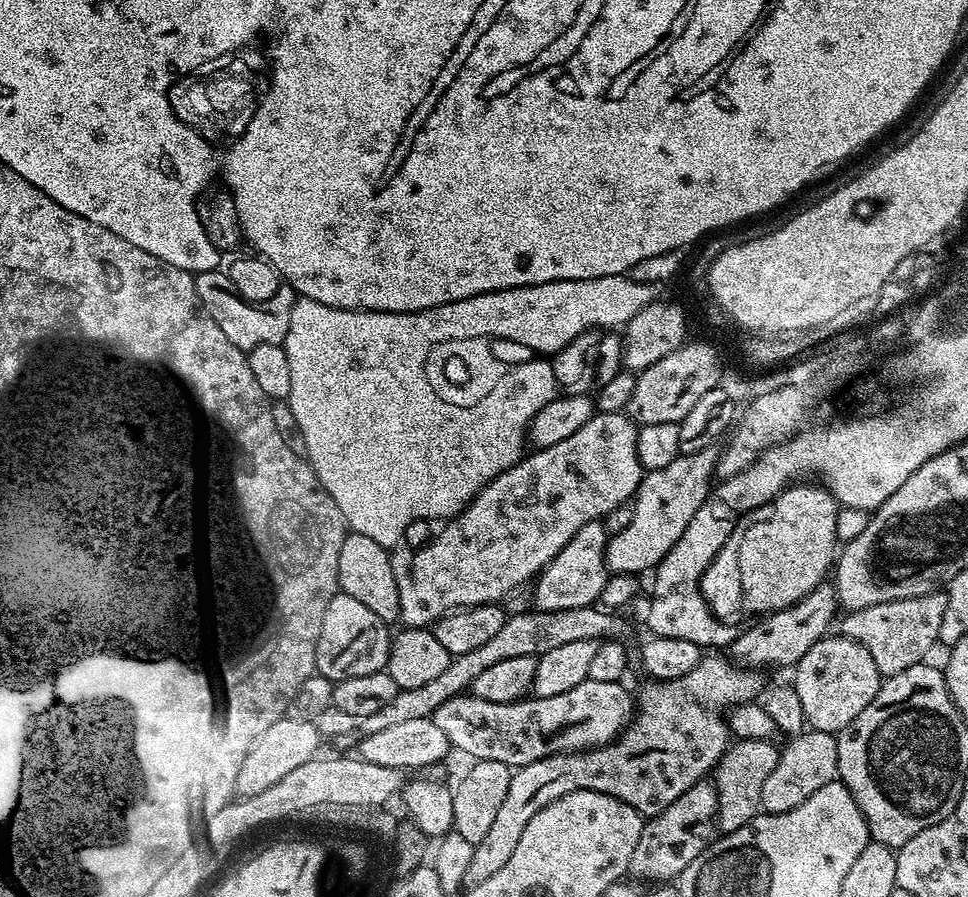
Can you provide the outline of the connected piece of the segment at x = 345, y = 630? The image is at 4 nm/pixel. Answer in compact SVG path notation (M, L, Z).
M337 591L322 614L322 630L316 647L316 672L330 681L359 678L362 674L383 672L388 667L389 625L358 598Z

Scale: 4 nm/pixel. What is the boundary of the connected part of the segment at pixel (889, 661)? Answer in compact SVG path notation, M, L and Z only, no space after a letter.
M941 590L938 592L931 592L930 594L926 594L925 596L919 596L918 598L902 598L901 600L895 600L894 602L878 602L878 606L866 606L862 610L854 610L853 612L848 612L845 615L845 620L841 619L838 624L838 632L839 635L848 636L854 642L858 642L862 645L862 647L866 650L866 654L870 654L870 658L874 658L874 666L878 666L878 670L880 671L881 677L887 678L893 676L894 674L898 674L898 670L906 670L910 666L914 666L915 664L921 663L925 659L924 656L928 651L931 650L932 647L937 647L938 641L940 639L940 627L942 626L942 614L946 614L946 602L948 601L948 593L947 591Z

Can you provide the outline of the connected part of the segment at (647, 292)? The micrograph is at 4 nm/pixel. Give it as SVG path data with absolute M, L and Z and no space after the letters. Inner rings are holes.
M625 274L623 276L607 276L606 278L586 278L585 280L555 280L554 282L546 282L545 284L531 284L530 286L511 288L510 290L487 292L486 294L478 294L470 298L462 298L458 302L450 302L442 306L427 308L421 312L361 312L355 308L335 308L334 306L326 306L322 302L314 302L313 300L305 300L303 298L297 299L296 305L290 310L290 330L286 330L286 338L283 342L284 349L286 350L286 358L290 358L290 394L288 395L286 403L290 411L294 414L294 422L298 422L298 430L304 439L306 459L316 472L316 477L319 478L320 485L328 491L330 498L334 498L338 510L342 510L344 522L348 525L349 529L358 534L366 534L366 538L374 538L374 542L378 542L384 548L389 550L395 549L397 545L403 541L400 539L403 538L404 531L406 531L415 520L440 520L439 522L451 520L452 517L461 512L489 482L494 478L498 478L498 474L510 470L510 466L514 466L522 459L526 452L528 423L546 406L546 402L550 402L558 395L552 361L549 358L555 356L558 350L562 350L562 346L566 346L574 337L583 332L623 329L624 325L630 322L630 318L634 318L634 314L638 314L638 310L642 310L647 304L651 304L653 300L657 299L657 296L657 285L647 284L646 282L634 282L631 275Z

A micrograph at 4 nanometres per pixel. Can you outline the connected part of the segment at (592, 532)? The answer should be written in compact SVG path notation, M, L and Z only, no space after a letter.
M600 520L586 522L578 534L562 548L547 567L535 579L535 609L543 612L574 609L580 606L593 605L601 594L602 587L609 577L605 554L610 537Z

